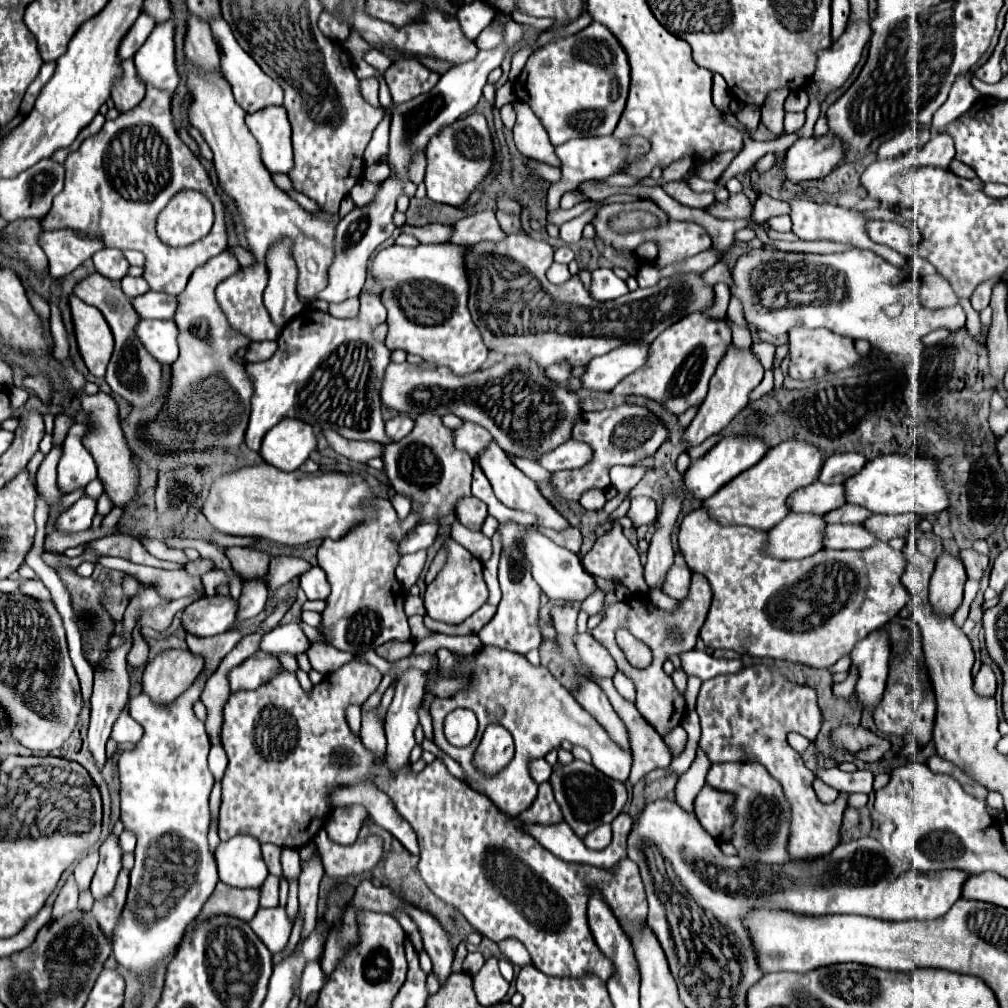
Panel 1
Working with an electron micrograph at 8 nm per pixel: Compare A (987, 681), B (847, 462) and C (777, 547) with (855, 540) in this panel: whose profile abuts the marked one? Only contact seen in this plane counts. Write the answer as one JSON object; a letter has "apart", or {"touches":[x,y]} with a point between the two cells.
{"A":"apart","B":"apart","C":{"touches":[823,536]}}

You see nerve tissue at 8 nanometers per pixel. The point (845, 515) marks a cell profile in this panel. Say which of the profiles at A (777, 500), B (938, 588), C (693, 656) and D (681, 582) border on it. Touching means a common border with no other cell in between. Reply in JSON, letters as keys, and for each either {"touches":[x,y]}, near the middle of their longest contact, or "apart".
{"A":"apart","B":"apart","C":"apart","D":"apart"}

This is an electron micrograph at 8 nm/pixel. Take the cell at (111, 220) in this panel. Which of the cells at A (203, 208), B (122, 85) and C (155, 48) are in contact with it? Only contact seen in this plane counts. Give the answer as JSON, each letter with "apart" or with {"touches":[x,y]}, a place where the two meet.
{"A":{"touches":[164,207]},"B":{"touches":[138,104]},"C":{"touches":[159,90]}}

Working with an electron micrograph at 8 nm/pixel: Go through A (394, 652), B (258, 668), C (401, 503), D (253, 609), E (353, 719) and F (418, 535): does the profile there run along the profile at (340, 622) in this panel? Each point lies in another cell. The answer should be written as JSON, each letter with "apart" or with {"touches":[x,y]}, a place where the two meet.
{"A":{"touches":[392,640]},"B":"apart","C":{"touches":[396,513]},"D":"apart","E":"apart","F":{"touches":[405,537]}}

